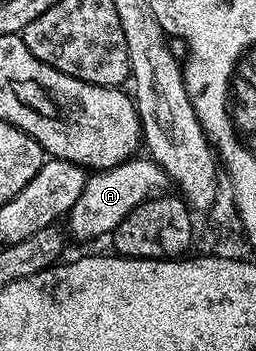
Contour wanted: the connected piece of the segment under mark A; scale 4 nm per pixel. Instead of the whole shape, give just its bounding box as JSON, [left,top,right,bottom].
[67,158,167,240]

